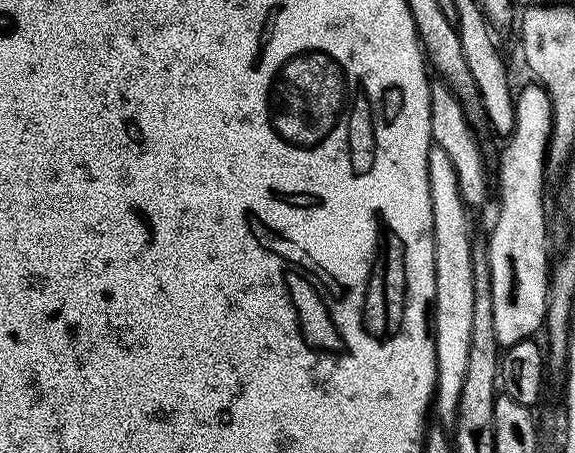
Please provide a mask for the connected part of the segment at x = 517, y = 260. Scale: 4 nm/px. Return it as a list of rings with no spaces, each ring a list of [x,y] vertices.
[[[529,83],[517,90],[514,98],[515,125],[505,138],[506,146],[498,157],[498,177],[496,173],[496,197],[498,193],[498,218],[494,221],[494,230],[490,233],[486,254],[490,260],[492,279],[492,324],[496,327],[496,339],[499,346],[529,341],[534,332],[546,324],[546,293],[550,290],[552,276],[552,257],[550,261],[550,241],[546,238],[546,152],[552,131],[552,103],[537,83]]]

